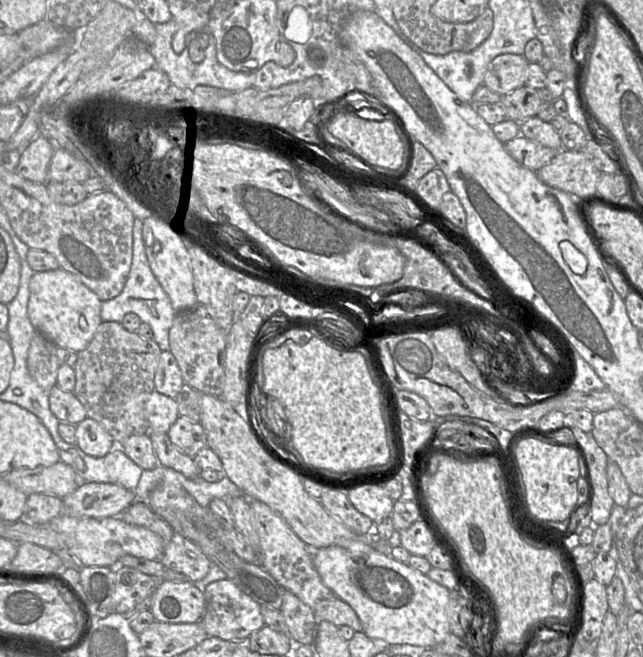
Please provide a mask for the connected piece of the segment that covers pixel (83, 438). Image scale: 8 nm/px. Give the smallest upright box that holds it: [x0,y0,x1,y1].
[75,417,114,457]

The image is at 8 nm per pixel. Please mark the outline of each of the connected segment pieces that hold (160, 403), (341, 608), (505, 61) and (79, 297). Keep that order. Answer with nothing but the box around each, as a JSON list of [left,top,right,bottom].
[[145,390,179,433],[313,597,363,632],[483,54,529,96],[28,267,102,353]]

